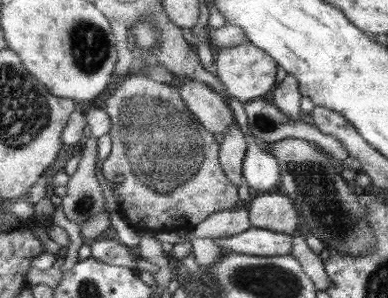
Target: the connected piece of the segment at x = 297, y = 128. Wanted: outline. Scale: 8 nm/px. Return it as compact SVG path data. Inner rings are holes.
M258 97L244 103L248 119L249 131L258 140L266 143L276 142L283 138L303 138L309 143L314 142L323 152L331 154L334 160L341 163L348 158L346 147L334 136L320 133L316 125L304 120L291 119L275 105Z

